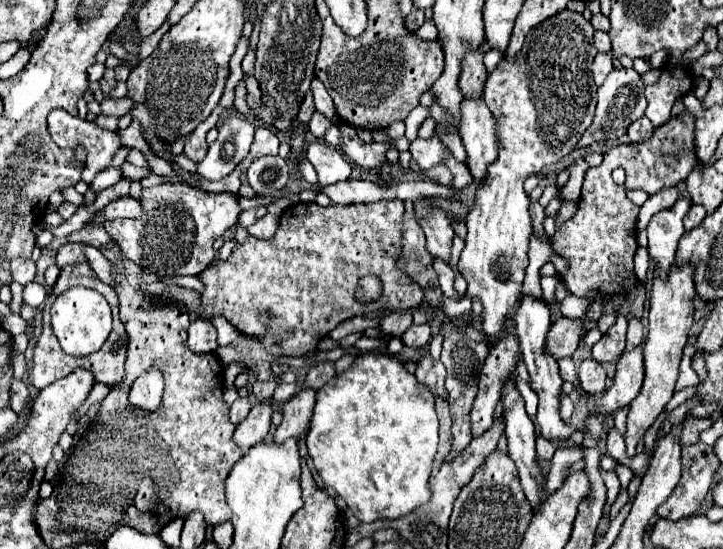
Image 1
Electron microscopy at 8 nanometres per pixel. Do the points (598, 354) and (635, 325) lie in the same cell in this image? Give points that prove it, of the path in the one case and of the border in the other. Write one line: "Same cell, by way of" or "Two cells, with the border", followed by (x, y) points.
Two cells, with the border (625, 351), (627, 343), (627, 330), (629, 327), (628, 320)

